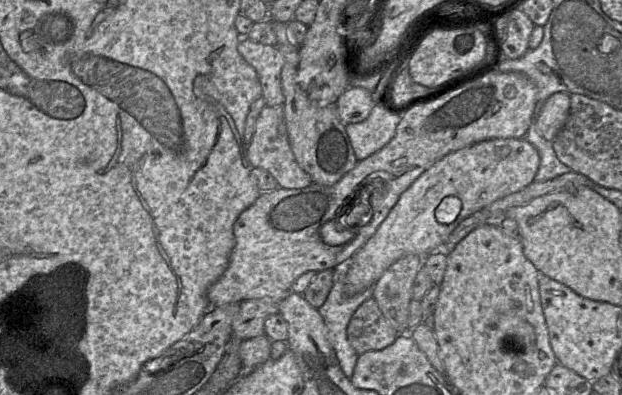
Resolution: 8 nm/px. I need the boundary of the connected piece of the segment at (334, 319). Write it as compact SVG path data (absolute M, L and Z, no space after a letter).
M344 267L334 270L333 286L325 303L317 310L324 320L328 340L340 367L344 375L350 379L359 355L348 341L347 326L357 308L372 297L372 289L348 296L344 290Z

